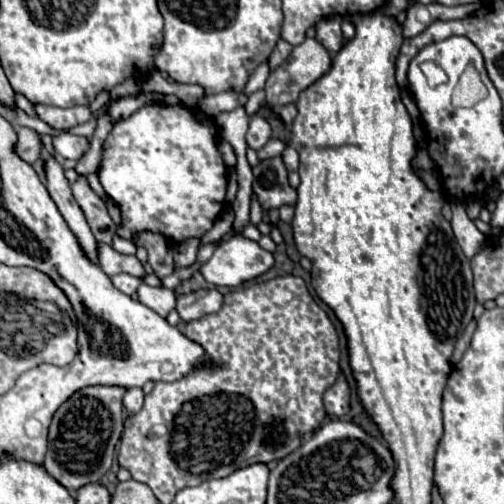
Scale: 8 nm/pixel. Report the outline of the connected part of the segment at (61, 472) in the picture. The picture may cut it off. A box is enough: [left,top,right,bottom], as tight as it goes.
[45,385,125,491]

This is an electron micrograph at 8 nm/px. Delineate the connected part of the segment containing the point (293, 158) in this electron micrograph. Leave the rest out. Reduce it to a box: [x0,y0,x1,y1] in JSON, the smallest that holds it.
[283,145,299,171]

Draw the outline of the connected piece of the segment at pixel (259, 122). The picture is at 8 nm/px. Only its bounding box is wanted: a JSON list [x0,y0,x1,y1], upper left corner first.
[247,115,271,149]

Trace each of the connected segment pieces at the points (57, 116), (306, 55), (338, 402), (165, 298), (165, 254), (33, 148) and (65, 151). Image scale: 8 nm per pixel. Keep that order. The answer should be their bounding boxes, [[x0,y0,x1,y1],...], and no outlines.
[[37,105,91,129],[265,39,333,109],[323,377,349,417],[137,285,175,317],[133,231,175,277],[17,127,43,163],[53,133,91,161]]

